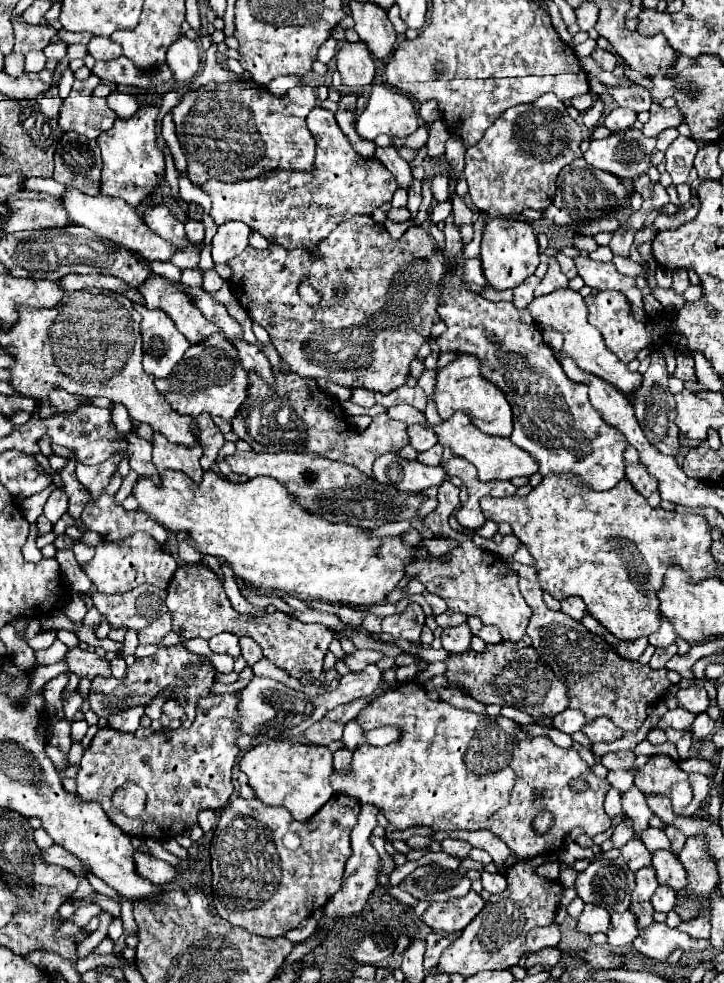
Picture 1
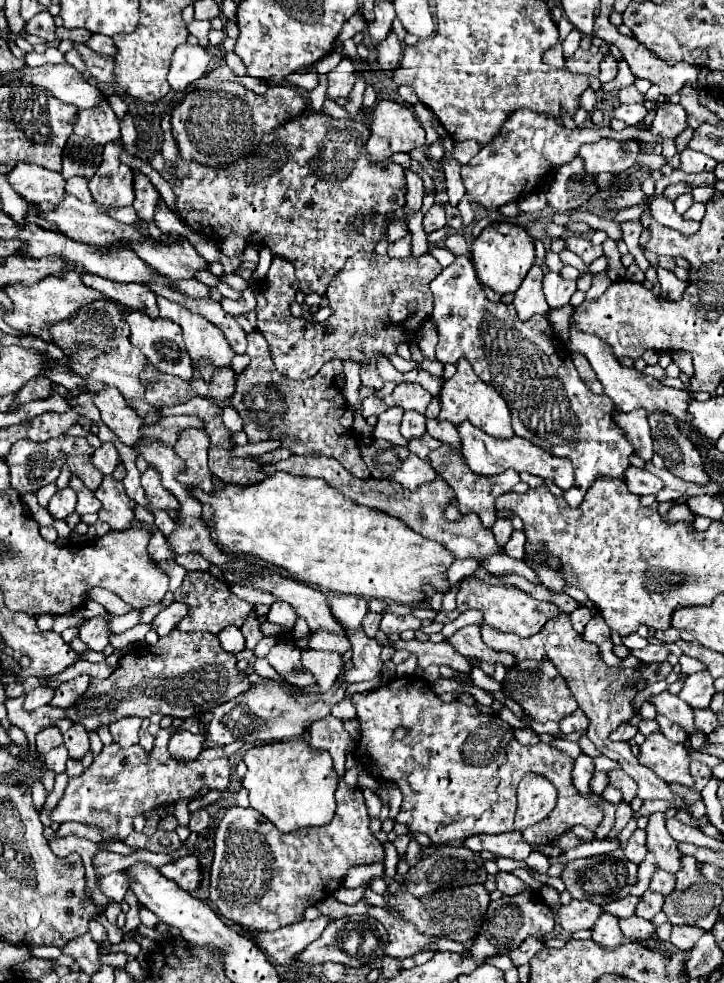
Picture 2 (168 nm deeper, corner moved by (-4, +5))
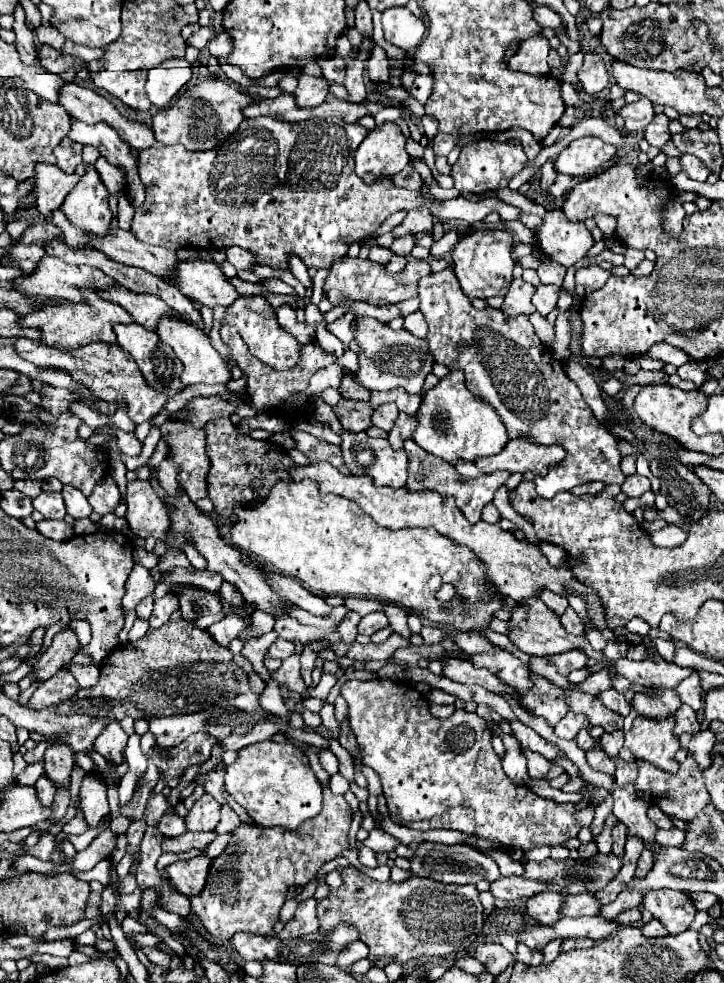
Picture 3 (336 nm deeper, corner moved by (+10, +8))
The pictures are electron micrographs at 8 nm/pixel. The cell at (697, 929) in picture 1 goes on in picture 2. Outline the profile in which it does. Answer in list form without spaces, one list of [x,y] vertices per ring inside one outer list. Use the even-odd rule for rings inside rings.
[[[673,926],[669,942],[675,948],[679,948],[679,950],[691,950],[701,936],[703,936],[701,928],[695,928],[695,926]]]

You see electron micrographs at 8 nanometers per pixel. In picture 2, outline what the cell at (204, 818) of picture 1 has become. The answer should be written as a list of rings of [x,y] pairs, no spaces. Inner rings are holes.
[[[197,810],[197,812],[193,812],[191,814],[191,818],[189,818],[189,830],[191,832],[203,832],[203,830],[207,830],[207,826],[209,826],[209,814],[207,814],[207,810]]]

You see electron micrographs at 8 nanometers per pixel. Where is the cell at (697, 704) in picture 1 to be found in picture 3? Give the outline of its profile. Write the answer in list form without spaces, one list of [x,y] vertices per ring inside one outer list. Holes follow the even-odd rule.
[[[693,671],[687,679],[683,679],[677,687],[675,693],[683,703],[687,703],[691,709],[699,711],[703,707],[703,689],[701,689],[701,679],[699,673]]]

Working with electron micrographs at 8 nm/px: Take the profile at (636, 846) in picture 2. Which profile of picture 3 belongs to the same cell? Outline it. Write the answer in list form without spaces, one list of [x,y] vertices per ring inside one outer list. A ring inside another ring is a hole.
[[[617,823],[613,827],[613,853],[617,857],[623,857],[623,853],[625,853],[625,841],[627,841],[627,829],[625,829],[625,825]]]

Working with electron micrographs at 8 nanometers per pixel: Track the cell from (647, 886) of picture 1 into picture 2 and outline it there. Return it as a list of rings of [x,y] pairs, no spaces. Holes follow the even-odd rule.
[[[651,852],[643,858],[643,862],[639,864],[639,872],[637,872],[637,882],[631,886],[631,896],[641,896],[647,888],[649,888],[649,880],[653,876],[653,872],[657,870],[655,864],[655,856],[651,856]]]

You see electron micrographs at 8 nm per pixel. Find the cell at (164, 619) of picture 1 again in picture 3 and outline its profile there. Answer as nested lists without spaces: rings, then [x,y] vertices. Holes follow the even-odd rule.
[[[167,593],[165,597],[157,599],[157,601],[155,601],[155,609],[153,609],[151,617],[149,617],[151,629],[159,629],[161,625],[165,625],[175,611],[179,611],[179,601],[177,601],[175,595]]]

